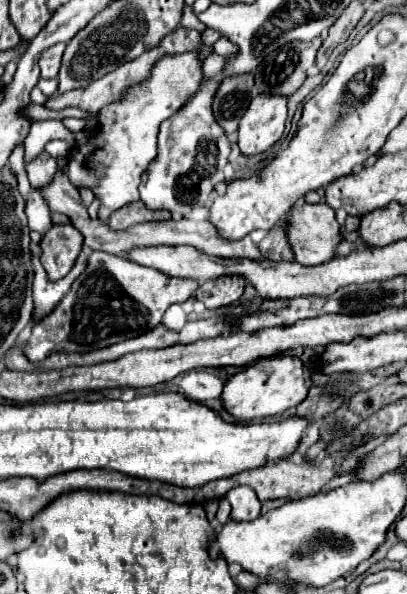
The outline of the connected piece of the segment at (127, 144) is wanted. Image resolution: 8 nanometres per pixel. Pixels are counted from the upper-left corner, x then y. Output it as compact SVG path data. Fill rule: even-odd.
M184 53L184 55L174 55L166 57L156 67L152 69L152 79L148 79L142 85L132 87L126 97L118 103L106 105L98 113L98 131L96 135L84 143L76 145L70 153L70 163L68 163L68 175L74 187L90 187L94 195L100 199L100 219L106 221L110 213L116 209L140 199L138 197L138 187L136 187L136 177L140 185L142 173L148 169L150 161L156 157L156 137L160 123L174 115L182 103L198 89L202 77L202 63L194 53ZM136 165L138 173L132 175L128 173L130 167Z

